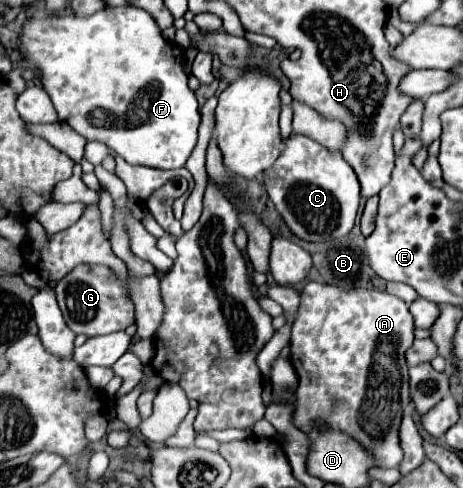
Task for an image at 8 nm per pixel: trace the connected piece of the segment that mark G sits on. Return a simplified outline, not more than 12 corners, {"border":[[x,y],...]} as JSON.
{"border":[[79,265],[55,285],[75,335],[133,323],[123,283],[107,267]]}

